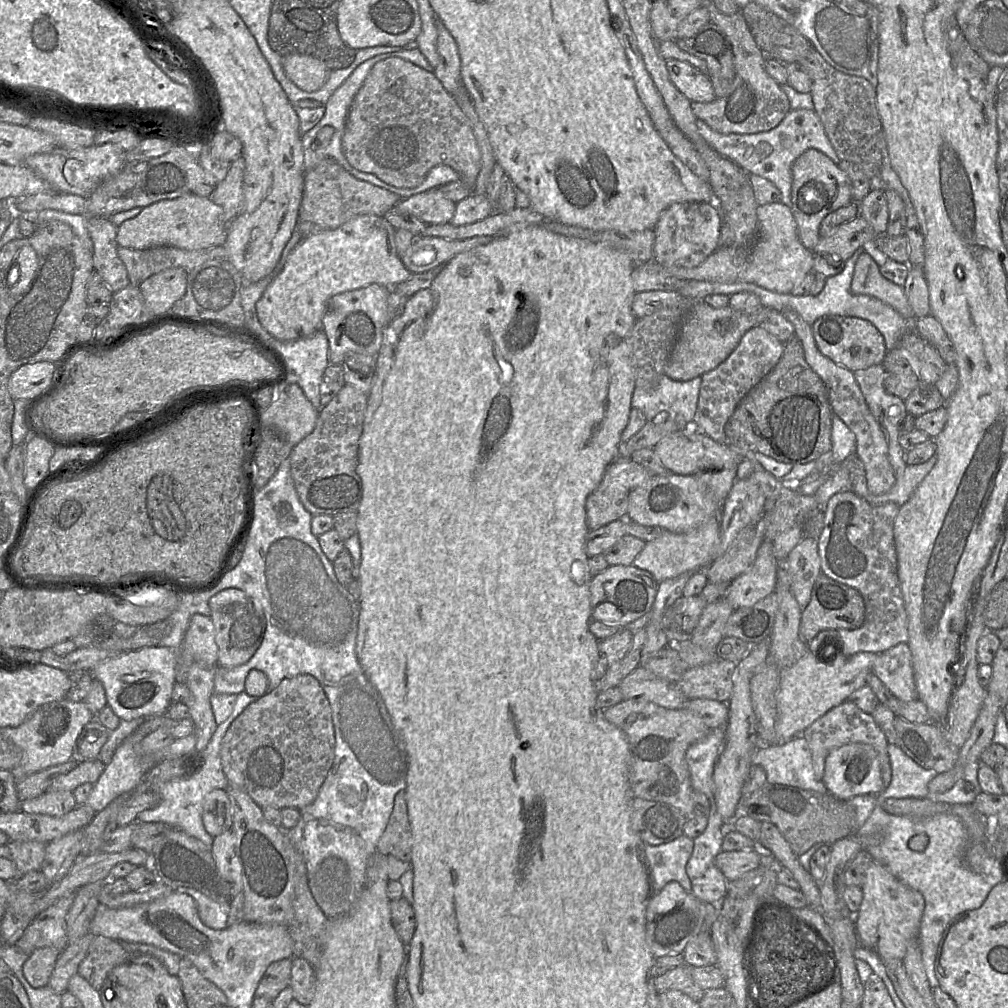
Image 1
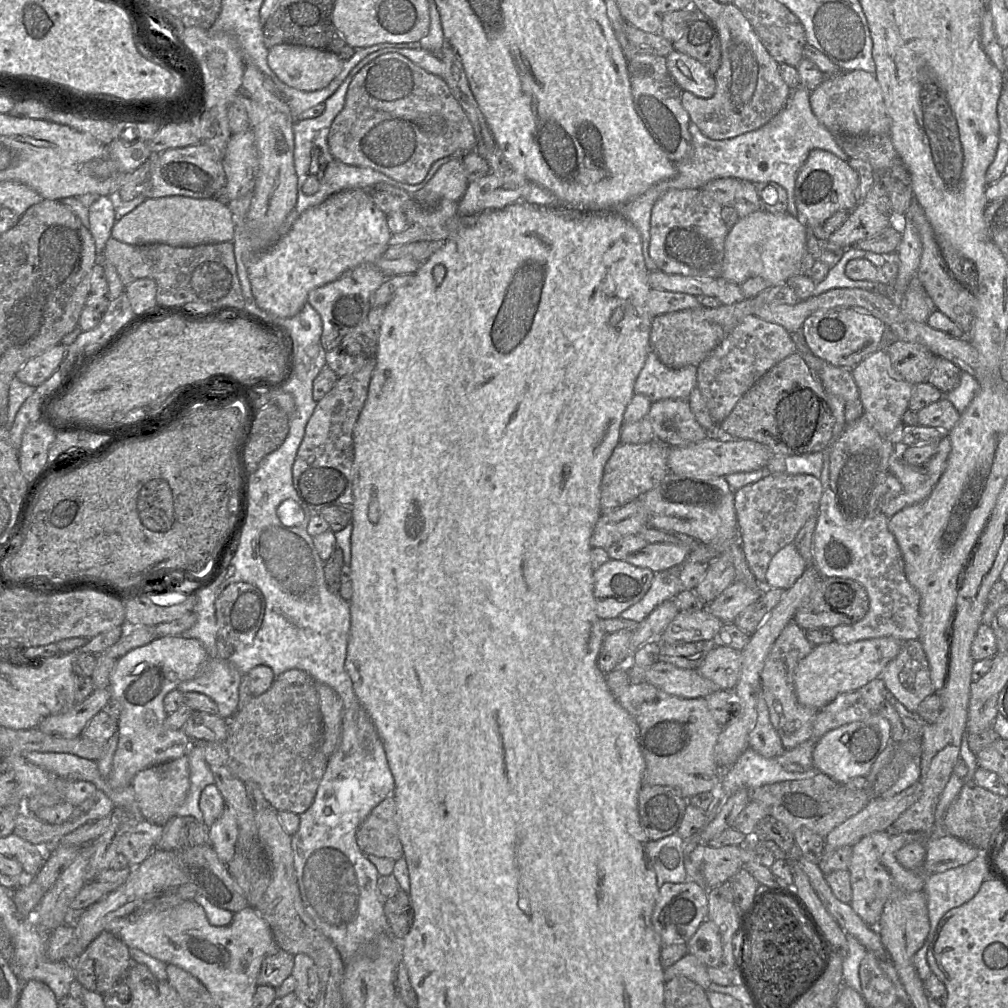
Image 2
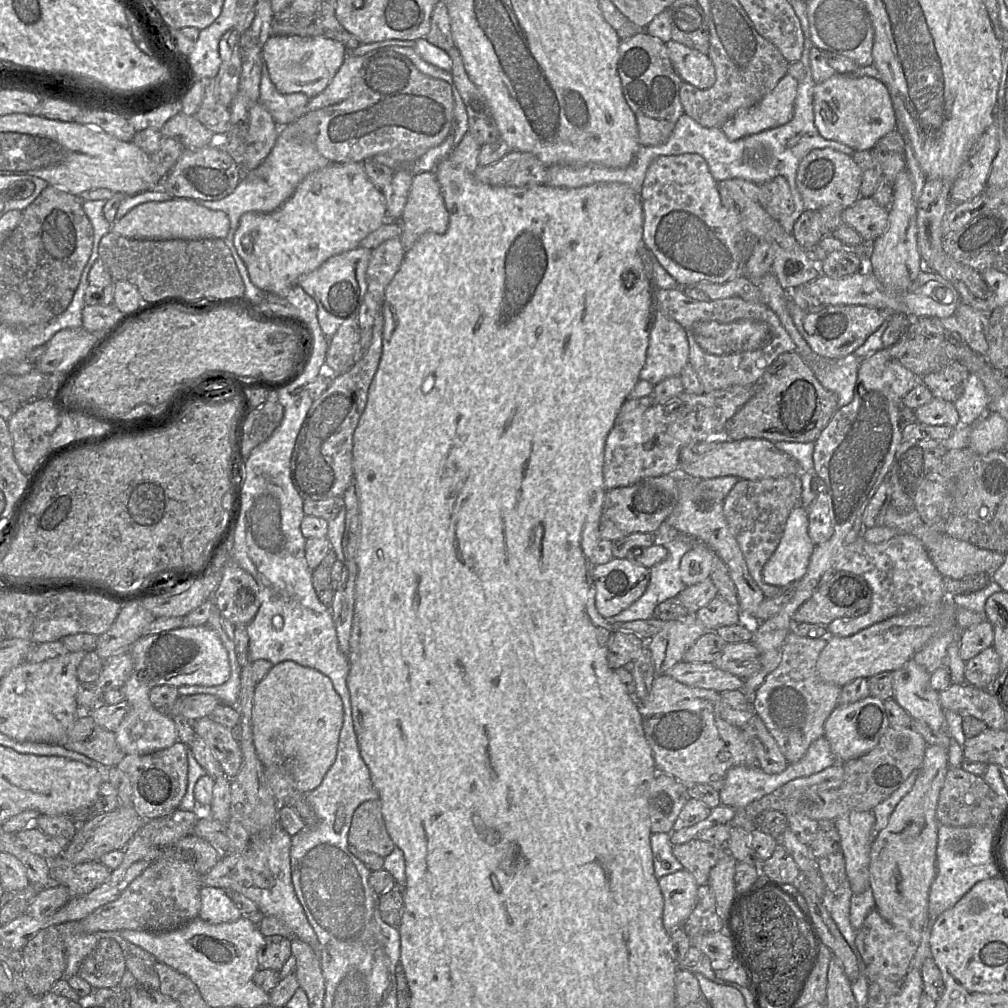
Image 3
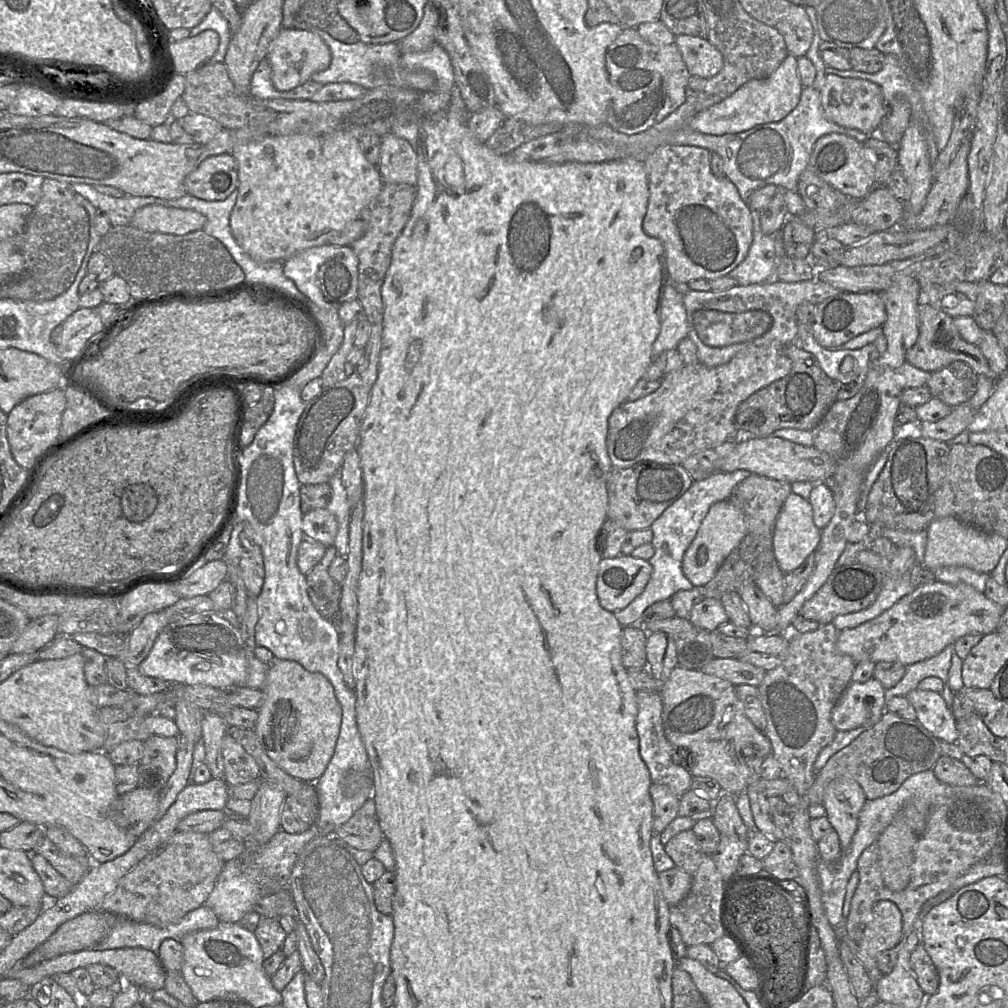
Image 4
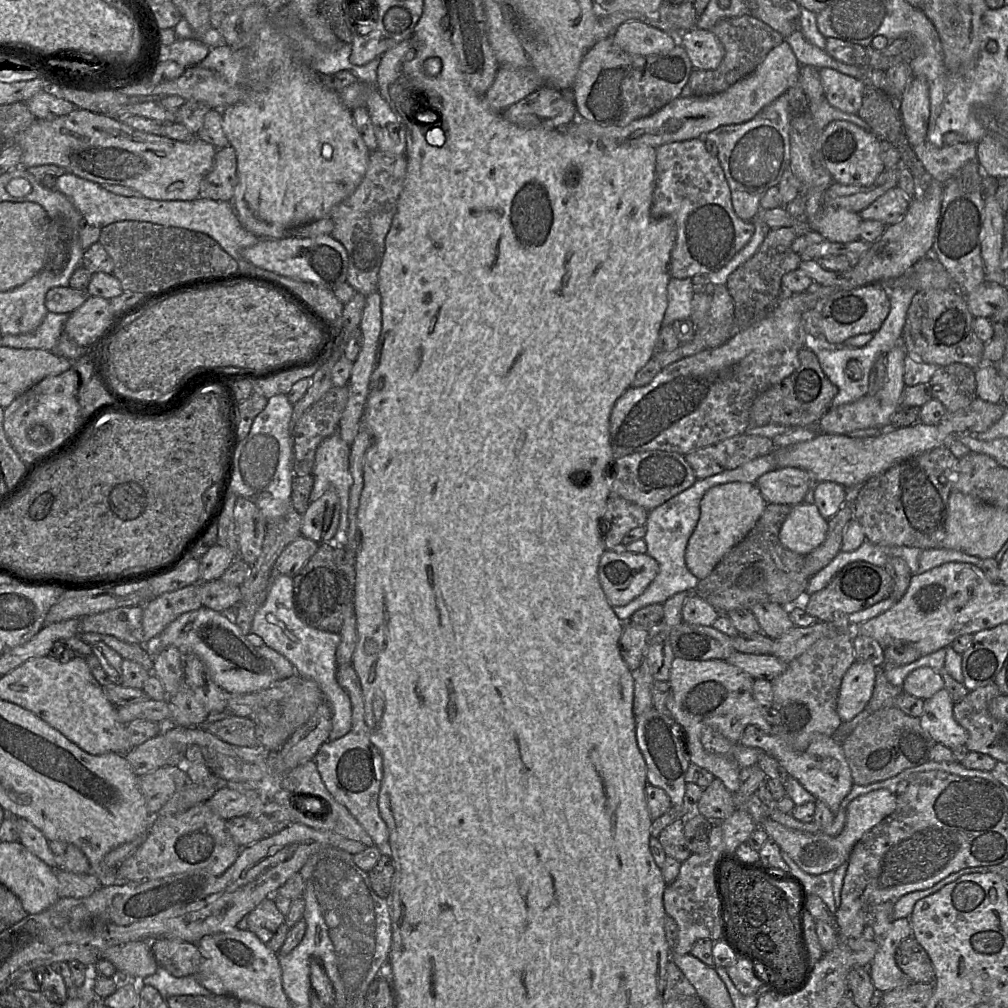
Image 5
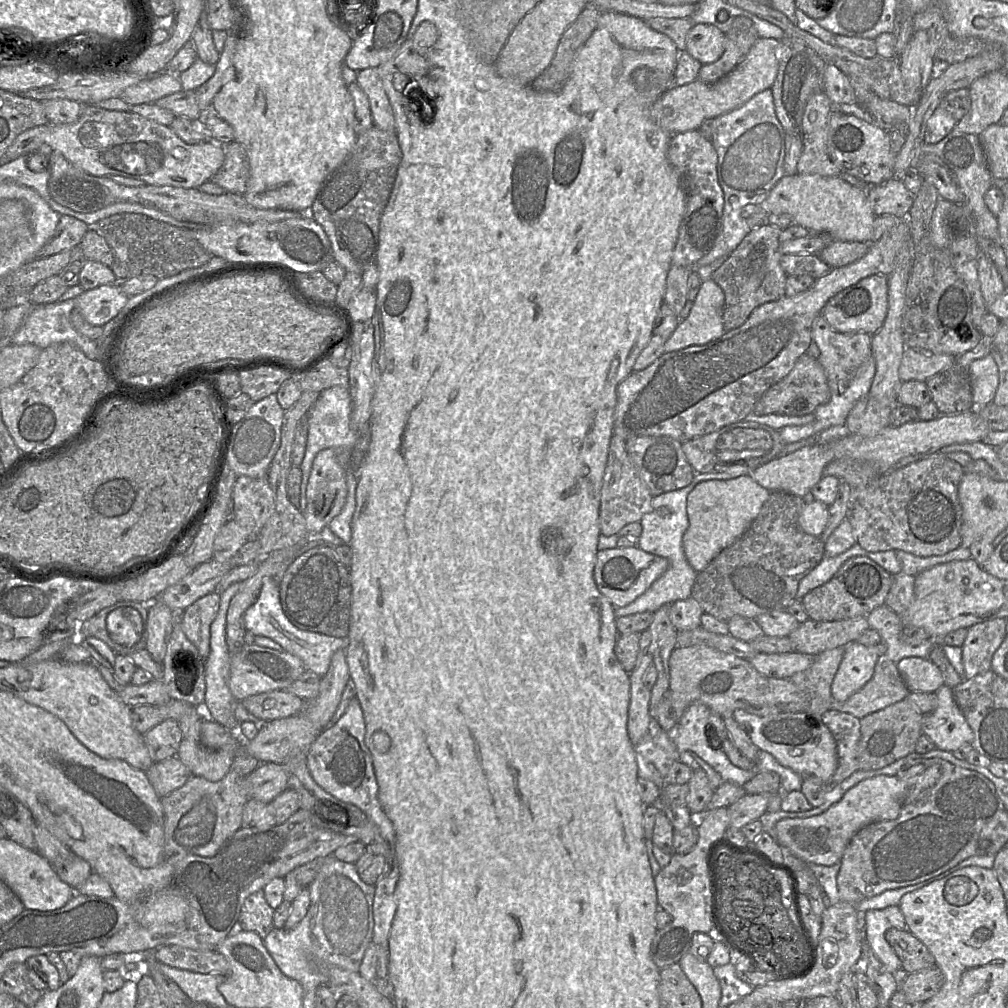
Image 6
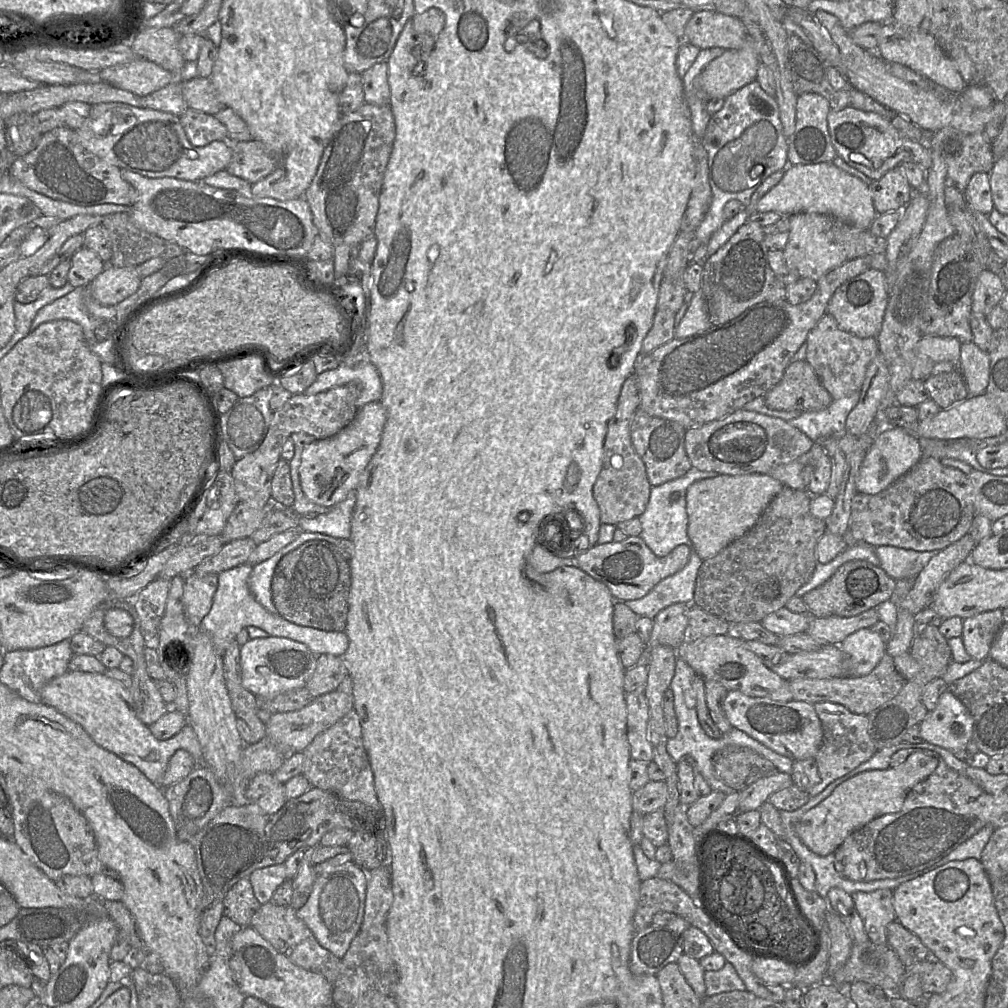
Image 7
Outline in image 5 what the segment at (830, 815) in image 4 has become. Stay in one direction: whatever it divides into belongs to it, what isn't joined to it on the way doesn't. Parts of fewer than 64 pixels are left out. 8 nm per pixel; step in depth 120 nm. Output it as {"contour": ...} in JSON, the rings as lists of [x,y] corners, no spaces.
{"contour":[[[747,726],[739,739],[739,743],[746,747],[757,747],[776,759],[781,768],[792,778],[797,780],[816,800],[824,802],[835,815],[843,799],[851,791],[854,782],[841,742],[833,736],[818,735],[804,752],[791,751],[777,735],[777,729],[764,731],[758,726]]]}

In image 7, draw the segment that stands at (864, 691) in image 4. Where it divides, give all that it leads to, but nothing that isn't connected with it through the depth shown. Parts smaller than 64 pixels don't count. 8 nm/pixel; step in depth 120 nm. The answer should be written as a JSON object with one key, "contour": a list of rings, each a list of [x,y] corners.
{"contour":[[[871,628],[860,629],[839,645],[847,658],[847,675],[863,677],[872,672],[886,652],[886,644]]]}

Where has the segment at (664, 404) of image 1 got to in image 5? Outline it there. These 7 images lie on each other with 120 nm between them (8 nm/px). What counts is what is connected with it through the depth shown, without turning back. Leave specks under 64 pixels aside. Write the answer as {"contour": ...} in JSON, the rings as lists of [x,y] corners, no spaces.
{"contour":[[[671,278],[668,284],[668,305],[662,326],[676,320],[689,319],[692,315],[692,299],[695,293],[692,278]]]}

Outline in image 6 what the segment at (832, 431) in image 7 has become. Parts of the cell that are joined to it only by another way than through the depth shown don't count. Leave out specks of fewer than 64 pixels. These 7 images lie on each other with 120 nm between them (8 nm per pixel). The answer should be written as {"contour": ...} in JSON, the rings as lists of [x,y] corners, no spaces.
{"contour":[[[871,356],[858,368],[847,387],[838,387],[837,382],[828,382],[831,398],[815,409],[814,421],[802,426],[785,426],[780,430],[781,438],[790,444],[817,435],[830,427],[844,425],[856,403],[869,393],[875,372],[876,363]]]}

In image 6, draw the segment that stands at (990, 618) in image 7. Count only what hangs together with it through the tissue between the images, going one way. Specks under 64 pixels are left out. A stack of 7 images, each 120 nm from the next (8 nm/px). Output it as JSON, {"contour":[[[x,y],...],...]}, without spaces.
{"contour":[[[995,618],[969,627],[962,646],[963,679],[971,679],[992,669],[993,655],[1006,636],[1005,618]]]}

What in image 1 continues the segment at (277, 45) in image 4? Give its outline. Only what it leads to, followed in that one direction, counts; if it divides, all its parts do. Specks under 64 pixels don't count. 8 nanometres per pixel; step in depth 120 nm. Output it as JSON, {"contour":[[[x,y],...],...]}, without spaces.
{"contour":[[[300,54],[282,56],[287,77],[301,90],[314,92],[327,81],[330,70],[318,59]]]}

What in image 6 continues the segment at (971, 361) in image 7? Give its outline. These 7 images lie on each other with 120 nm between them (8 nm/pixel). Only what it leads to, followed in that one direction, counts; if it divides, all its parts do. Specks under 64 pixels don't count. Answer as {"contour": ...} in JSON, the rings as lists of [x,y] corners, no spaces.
{"contour":[[[991,355],[974,360],[967,368],[974,407],[992,404],[999,384],[998,366]]]}

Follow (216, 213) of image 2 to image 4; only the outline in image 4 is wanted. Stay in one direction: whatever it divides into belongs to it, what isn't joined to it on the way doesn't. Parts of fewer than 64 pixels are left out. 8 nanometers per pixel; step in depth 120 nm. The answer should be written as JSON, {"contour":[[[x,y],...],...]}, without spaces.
{"contour":[[[147,205],[139,208],[133,215],[130,226],[150,233],[185,235],[203,230],[206,217],[189,209]]]}

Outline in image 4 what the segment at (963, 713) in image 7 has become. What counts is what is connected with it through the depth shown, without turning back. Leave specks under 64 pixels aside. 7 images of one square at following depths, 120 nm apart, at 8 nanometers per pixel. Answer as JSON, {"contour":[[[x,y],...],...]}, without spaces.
{"contour":[[[911,690],[906,698],[915,708],[917,720],[939,740],[957,743],[959,733],[953,711],[950,710],[941,693]]]}

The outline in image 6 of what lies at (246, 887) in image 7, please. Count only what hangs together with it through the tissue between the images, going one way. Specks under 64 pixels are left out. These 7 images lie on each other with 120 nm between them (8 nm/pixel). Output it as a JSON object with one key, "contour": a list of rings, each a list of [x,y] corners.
{"contour":[[[263,890],[257,891],[244,901],[238,923],[245,931],[256,932],[263,940],[274,928],[274,910],[267,903]]]}

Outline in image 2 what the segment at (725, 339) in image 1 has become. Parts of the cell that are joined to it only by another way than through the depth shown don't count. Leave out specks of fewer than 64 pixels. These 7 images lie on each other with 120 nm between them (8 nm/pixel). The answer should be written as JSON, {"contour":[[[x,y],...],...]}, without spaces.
{"contour":[[[785,284],[768,287],[752,299],[731,305],[721,304],[715,308],[701,306],[652,317],[650,351],[670,368],[680,369],[689,365],[697,367],[746,316],[755,315],[764,305],[794,305],[799,301],[794,291]]]}

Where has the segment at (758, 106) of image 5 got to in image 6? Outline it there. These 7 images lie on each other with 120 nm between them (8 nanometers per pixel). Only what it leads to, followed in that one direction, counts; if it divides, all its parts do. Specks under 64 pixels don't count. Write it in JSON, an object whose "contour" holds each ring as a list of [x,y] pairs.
{"contour":[[[759,38],[745,59],[728,75],[713,84],[699,79],[683,85],[671,86],[653,105],[654,121],[671,135],[699,130],[707,119],[714,119],[742,107],[756,94],[771,89],[779,70],[780,40]]]}

